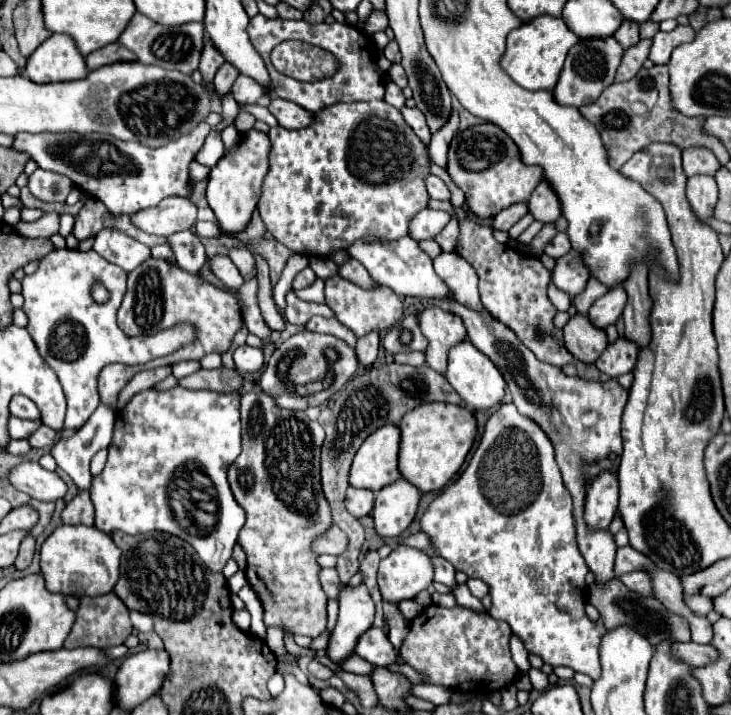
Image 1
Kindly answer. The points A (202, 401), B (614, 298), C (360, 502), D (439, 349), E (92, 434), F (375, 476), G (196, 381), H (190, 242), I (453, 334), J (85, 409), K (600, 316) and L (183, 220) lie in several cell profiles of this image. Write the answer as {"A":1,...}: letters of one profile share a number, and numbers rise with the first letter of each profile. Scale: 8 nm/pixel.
{"A":1,"B":2,"C":3,"D":4,"E":5,"F":6,"G":7,"H":8,"I":4,"J":9,"K":2,"L":10}

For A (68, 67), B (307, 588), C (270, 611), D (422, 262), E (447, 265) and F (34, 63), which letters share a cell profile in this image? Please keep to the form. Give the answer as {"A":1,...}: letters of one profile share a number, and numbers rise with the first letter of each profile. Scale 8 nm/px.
{"A":1,"B":2,"C":2,"D":3,"E":4,"F":1}

